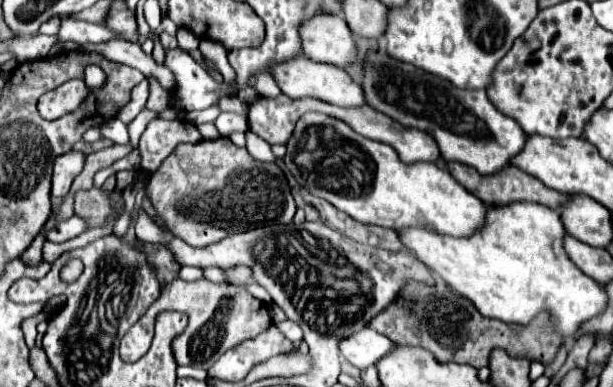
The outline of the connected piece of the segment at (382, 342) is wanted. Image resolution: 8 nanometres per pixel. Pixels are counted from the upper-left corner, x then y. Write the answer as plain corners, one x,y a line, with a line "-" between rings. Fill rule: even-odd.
368,326
362,328
362,330
358,330
358,332
354,332
348,338
342,338
340,344
338,344
340,354
348,362
352,362
356,368
374,366
376,360
382,358
382,356
386,356
386,352
390,352
392,346
394,344
386,336
374,332

